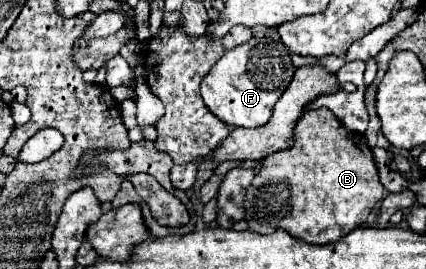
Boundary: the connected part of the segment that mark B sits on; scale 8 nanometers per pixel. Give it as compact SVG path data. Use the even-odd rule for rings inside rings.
M313 109L313 111L307 111L301 121L297 123L297 129L295 129L295 145L293 149L289 151L281 151L281 153L273 153L269 155L265 161L265 165L261 167L261 171L255 175L255 179L251 181L251 185L247 187L245 191L245 201L243 201L243 209L245 209L245 221L249 223L249 231L255 231L255 233L273 233L277 227L285 229L291 237L295 239L301 239L305 243L311 243L311 245L327 245L327 243L333 243L337 241L339 237L345 237L347 233L351 233L353 229L361 227L367 223L367 217L369 213L373 211L375 203L379 203L383 199L383 185L379 183L379 173L377 167L375 167L375 161L373 161L373 153L369 149L369 145L365 143L365 137L359 135L359 133L353 133L349 129L345 129L345 125L341 125L341 121L329 111L329 109Z

